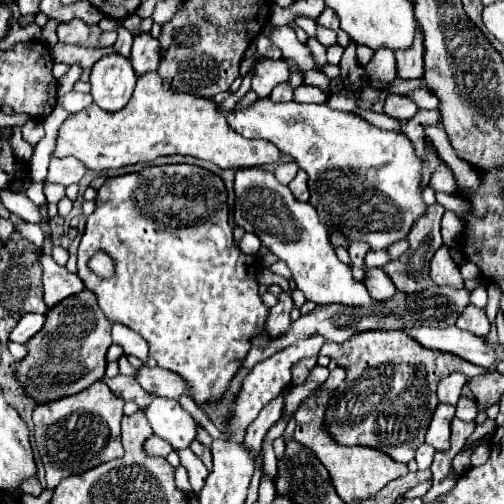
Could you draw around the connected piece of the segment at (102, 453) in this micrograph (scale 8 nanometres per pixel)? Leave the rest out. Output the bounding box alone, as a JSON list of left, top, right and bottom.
[33,380,123,490]

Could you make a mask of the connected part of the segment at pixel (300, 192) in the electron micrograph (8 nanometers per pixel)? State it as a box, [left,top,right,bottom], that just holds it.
[289,170,310,202]

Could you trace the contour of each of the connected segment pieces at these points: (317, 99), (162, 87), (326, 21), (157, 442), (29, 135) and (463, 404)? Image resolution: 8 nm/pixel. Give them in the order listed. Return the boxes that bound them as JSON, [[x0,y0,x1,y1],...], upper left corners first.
[[293,86,327,104],[55,72,281,172],[317,8,339,30],[143,436,173,456],[23,118,45,146],[457,396,477,420]]

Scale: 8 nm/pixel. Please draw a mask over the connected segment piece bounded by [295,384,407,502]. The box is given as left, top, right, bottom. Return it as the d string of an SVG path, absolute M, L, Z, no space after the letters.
M319 384L309 394L309 398L301 402L299 410L295 412L295 420L297 420L295 440L299 444L303 444L305 448L309 448L319 458L319 462L329 470L333 486L343 502L351 502L353 498L367 500L367 498L375 496L391 480L405 476L407 466L403 462L395 462L391 456L387 456L381 450L375 450L371 446L341 446L339 442L335 442L335 438L325 428L325 410L327 410L331 396L333 396L333 392L327 390L325 384Z

